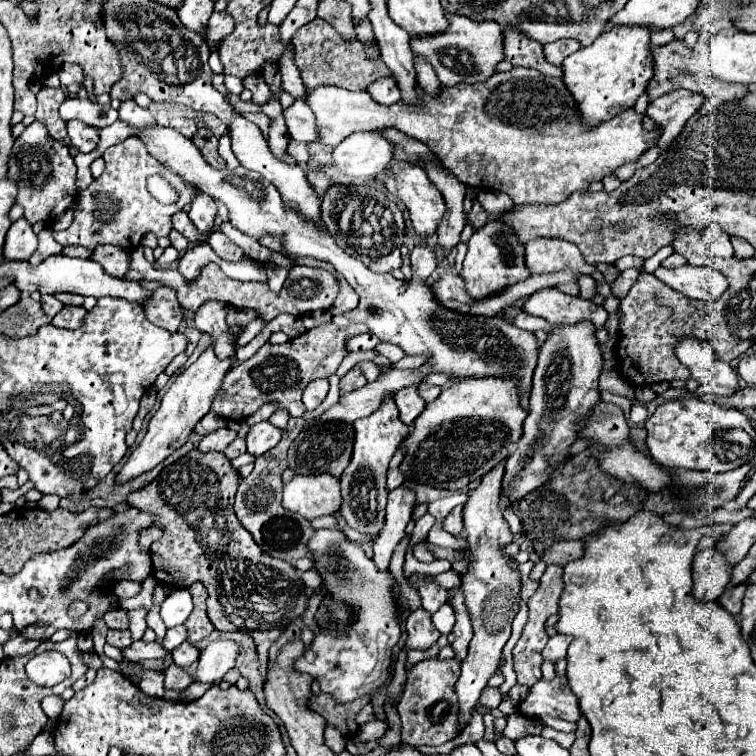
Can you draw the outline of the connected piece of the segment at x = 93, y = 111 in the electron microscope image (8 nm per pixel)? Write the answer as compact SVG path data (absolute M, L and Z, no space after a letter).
M70 97L60 105L60 117L64 121L78 119L78 121L84 121L86 125L102 129L112 125L118 119L118 111L112 109L110 105L100 105L98 101Z

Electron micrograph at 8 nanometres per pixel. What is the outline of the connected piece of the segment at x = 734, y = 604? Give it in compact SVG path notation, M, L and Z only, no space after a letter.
M736 585L732 589L726 589L724 595L718 599L718 603L734 617L740 615L740 609L742 609L742 597L744 597L744 589L746 585Z

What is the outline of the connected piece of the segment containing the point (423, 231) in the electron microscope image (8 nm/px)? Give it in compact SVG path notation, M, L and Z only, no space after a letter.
M394 161L390 163L390 169L398 173L384 181L386 189L408 207L416 233L420 233L422 237L430 237L444 217L442 193L418 165Z

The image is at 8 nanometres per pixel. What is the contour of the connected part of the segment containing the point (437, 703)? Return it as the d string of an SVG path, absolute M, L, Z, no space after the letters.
M424 659L418 661L408 671L406 689L402 695L402 701L398 703L398 713L402 721L402 743L406 745L442 745L458 735L458 697L454 695L454 683L460 675L460 663L458 659Z

